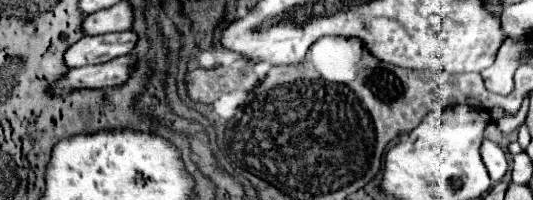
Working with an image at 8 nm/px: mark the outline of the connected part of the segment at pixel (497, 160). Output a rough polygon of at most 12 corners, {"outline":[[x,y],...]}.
{"outline":[[484,140],[482,160],[494,182],[508,172],[506,152]]}

